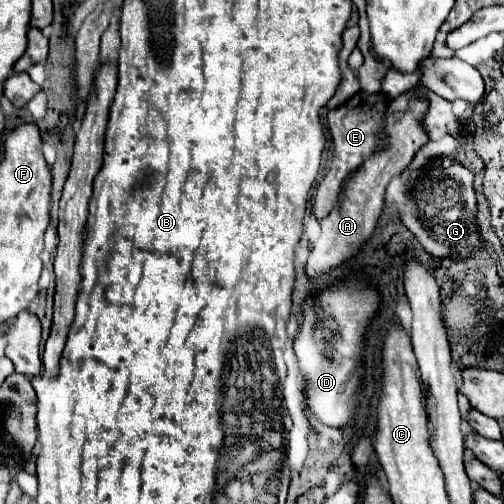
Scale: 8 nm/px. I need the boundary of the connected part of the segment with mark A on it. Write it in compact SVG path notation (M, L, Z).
M406 92L394 100L390 100L386 114L384 114L384 128L382 128L382 136L386 136L386 140L382 142L380 148L374 150L374 154L370 158L366 158L362 162L362 166L358 166L342 184L338 202L334 206L334 210L322 220L322 234L318 238L318 242L314 244L314 250L308 258L308 266L306 272L310 276L318 276L328 272L330 268L340 266L344 260L348 260L350 256L354 256L360 248L362 242L368 240L368 236L372 234L372 230L376 228L376 222L380 218L382 206L384 206L384 192L388 182L392 180L394 174L404 172L404 168L412 162L414 154L430 140L426 128L422 126L422 118L428 112L428 100L424 96L418 96L416 92Z

